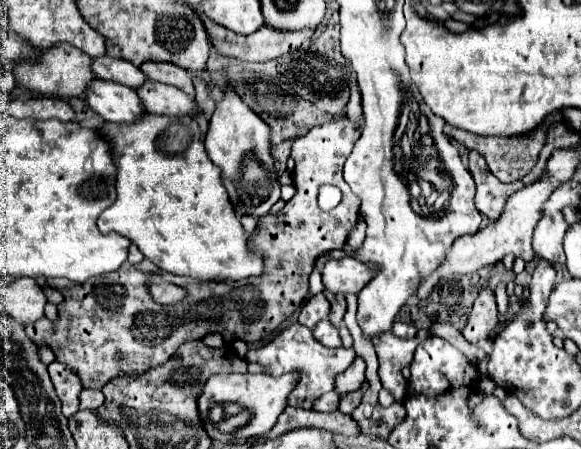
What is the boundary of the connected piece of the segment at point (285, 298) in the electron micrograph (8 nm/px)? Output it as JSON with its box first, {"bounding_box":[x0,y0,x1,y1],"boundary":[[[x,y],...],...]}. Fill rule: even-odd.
{"bounding_box":[24,118,360,388],"boundary":[[[340,118],[340,120],[326,122],[322,126],[316,126],[308,134],[294,140],[290,156],[296,162],[296,168],[292,174],[296,194],[292,196],[292,200],[286,202],[286,206],[278,214],[262,216],[258,220],[254,234],[250,234],[250,248],[254,252],[264,252],[264,272],[260,276],[248,276],[244,280],[210,280],[210,282],[198,282],[198,280],[188,278],[188,286],[186,286],[188,300],[184,304],[176,304],[176,306],[160,306],[150,298],[144,274],[156,272],[156,266],[146,258],[140,264],[124,262],[118,272],[90,278],[86,282],[50,280],[52,286],[64,294],[64,304],[60,306],[60,316],[56,322],[42,318],[34,324],[24,326],[28,332],[28,338],[32,342],[36,342],[38,346],[46,342],[54,350],[58,362],[76,370],[84,388],[102,388],[110,380],[110,376],[118,376],[118,372],[140,374],[140,372],[146,372],[148,368],[164,364],[182,342],[204,338],[208,332],[220,332],[220,334],[224,334],[226,340],[238,338],[248,344],[270,336],[288,316],[292,316],[292,312],[298,308],[298,304],[306,300],[308,276],[312,272],[312,262],[328,250],[344,248],[350,230],[356,226],[360,200],[358,200],[358,196],[354,196],[354,192],[342,178],[342,168],[356,144],[358,136],[360,136],[360,130],[348,118]],[[324,184],[334,184],[342,190],[342,202],[336,206],[336,210],[324,212],[318,208],[318,200],[316,200],[318,188]]]}

